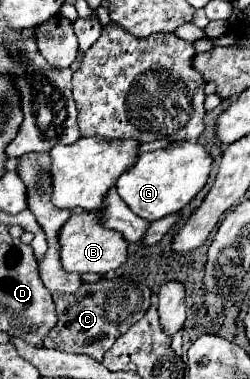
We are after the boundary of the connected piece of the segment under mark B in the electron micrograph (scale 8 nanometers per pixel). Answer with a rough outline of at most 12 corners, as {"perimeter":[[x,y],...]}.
{"perimeter":[[97,211],[63,225],[61,263],[69,273],[119,269],[129,253]]}

